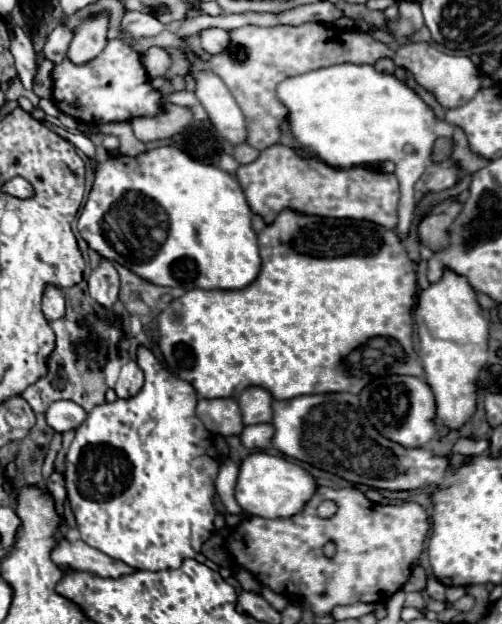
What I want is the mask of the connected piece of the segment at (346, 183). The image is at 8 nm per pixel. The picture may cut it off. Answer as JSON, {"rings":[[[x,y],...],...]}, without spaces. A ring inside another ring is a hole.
{"rings":[[[272,145],[260,153],[260,157],[248,165],[240,165],[236,173],[248,205],[254,213],[262,215],[266,223],[272,223],[282,209],[294,209],[306,215],[336,217],[336,219],[364,219],[386,229],[394,229],[398,223],[398,179],[392,173],[376,173],[364,167],[336,169],[318,159],[302,159],[290,147]]]}

